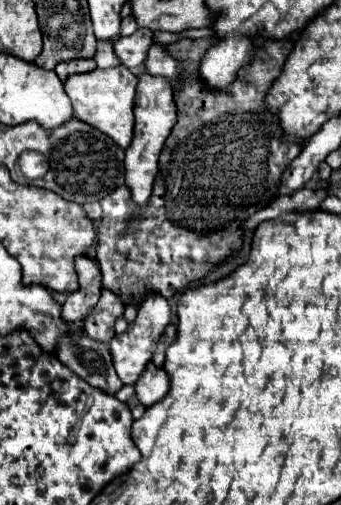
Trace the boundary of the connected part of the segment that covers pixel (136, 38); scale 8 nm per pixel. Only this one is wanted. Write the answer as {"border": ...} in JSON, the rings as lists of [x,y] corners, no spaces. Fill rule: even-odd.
{"border":[[[139,28],[135,34],[115,40],[113,48],[115,48],[115,54],[119,56],[121,64],[135,70],[143,64],[151,44],[153,44],[153,32],[147,28]]]}

